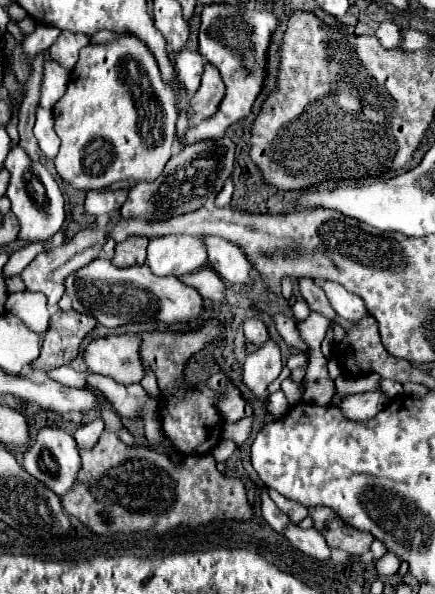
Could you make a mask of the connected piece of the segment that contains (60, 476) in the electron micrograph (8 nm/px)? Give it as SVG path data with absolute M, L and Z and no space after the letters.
M44 426L44 428L38 430L34 444L24 452L22 466L24 466L24 470L28 474L32 474L40 482L44 482L58 496L62 496L62 494L66 494L70 490L70 486L74 484L76 474L80 470L80 454L78 454L76 440L64 428Z

